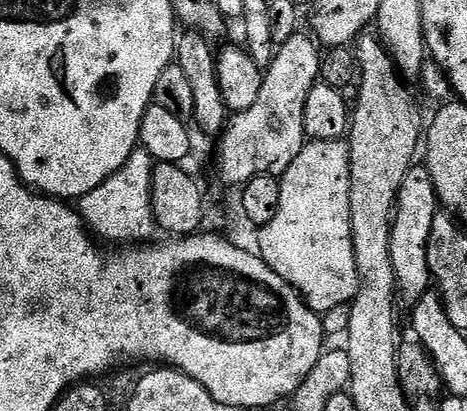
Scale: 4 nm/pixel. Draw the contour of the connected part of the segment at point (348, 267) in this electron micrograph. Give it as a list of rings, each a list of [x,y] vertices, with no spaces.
[[[308,141],[279,178],[281,204],[277,216],[258,231],[257,253],[281,280],[303,295],[312,310],[335,310],[354,302],[359,291],[351,239],[349,188],[351,148],[346,141]]]

